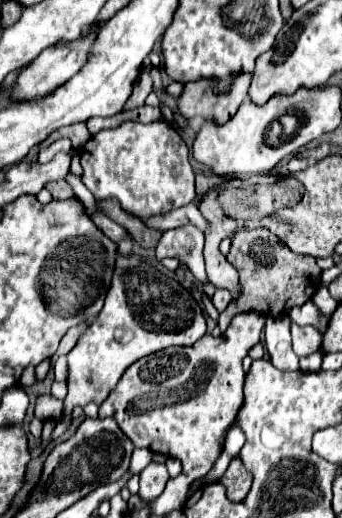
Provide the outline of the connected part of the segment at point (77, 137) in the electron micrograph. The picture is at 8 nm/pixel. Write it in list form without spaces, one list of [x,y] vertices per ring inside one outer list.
[[[79,122],[69,126],[61,127],[54,131],[49,137],[39,146],[43,149],[49,146],[53,141],[59,138],[69,138],[72,143],[72,148],[81,149],[83,145],[91,138],[87,129],[86,122]]]

